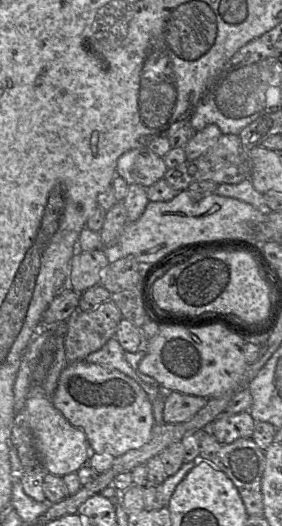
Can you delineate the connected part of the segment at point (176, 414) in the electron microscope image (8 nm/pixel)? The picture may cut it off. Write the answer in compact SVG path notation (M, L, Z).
M166 392L163 421L166 424L186 422L205 407L207 402L208 399L203 397Z

